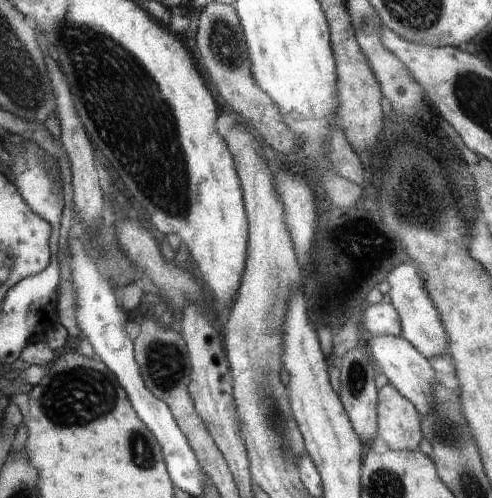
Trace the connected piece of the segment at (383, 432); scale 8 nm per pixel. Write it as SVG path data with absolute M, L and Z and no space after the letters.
M391 384L379 389L377 399L377 432L392 451L414 451L419 449L423 438L421 418L415 407Z

